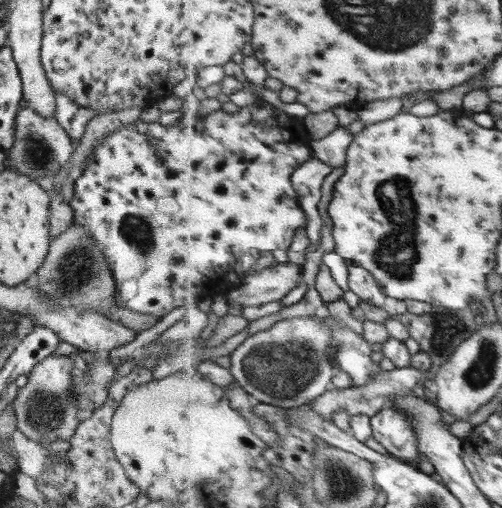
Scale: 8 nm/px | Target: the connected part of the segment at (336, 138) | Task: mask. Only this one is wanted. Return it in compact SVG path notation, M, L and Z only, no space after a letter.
M339 126L323 139L314 140L310 145L312 157L331 167L346 165L348 149L353 143L354 135L348 126Z

